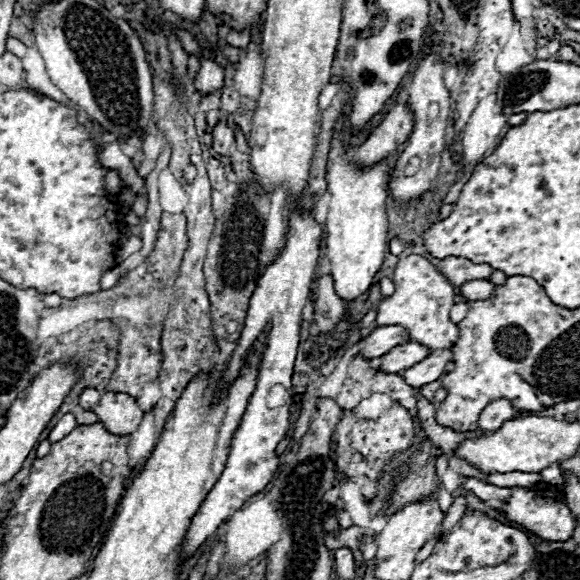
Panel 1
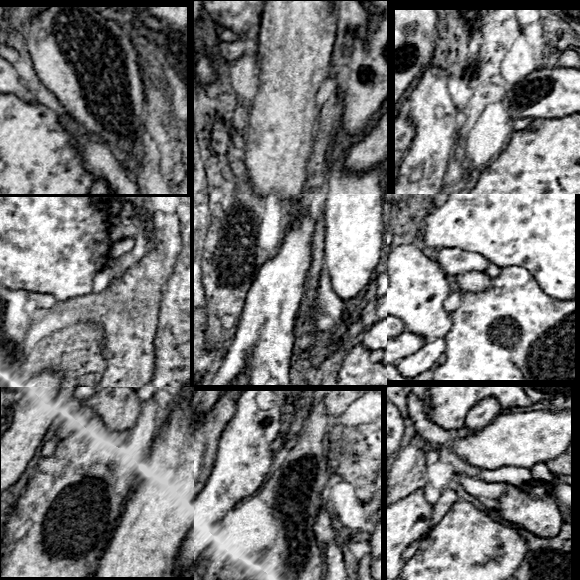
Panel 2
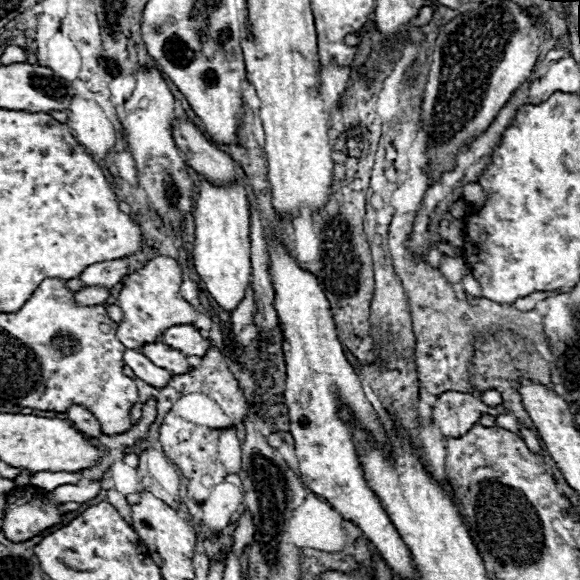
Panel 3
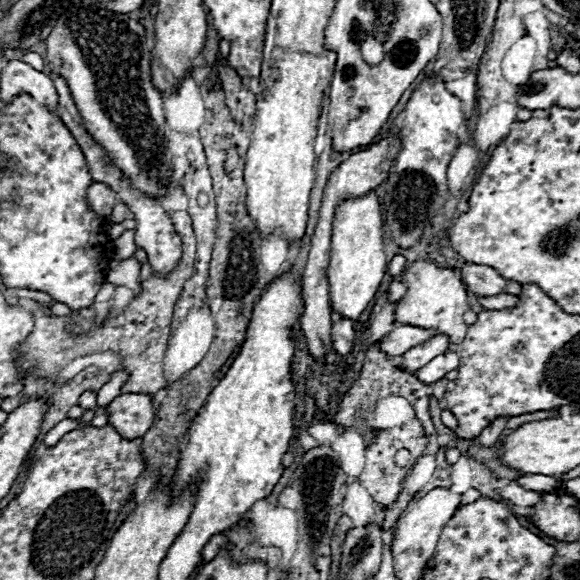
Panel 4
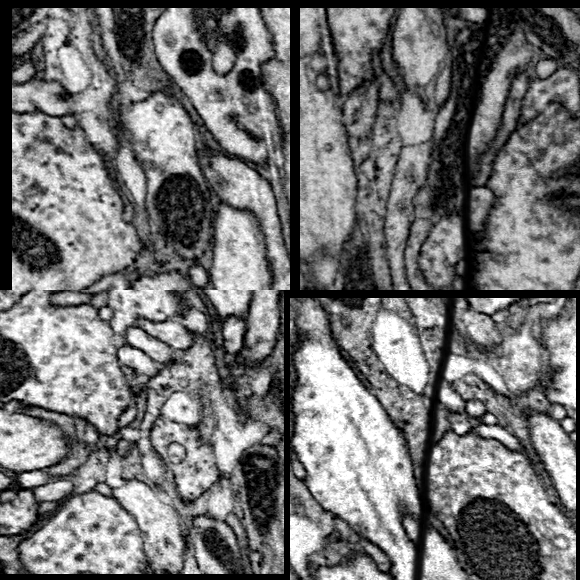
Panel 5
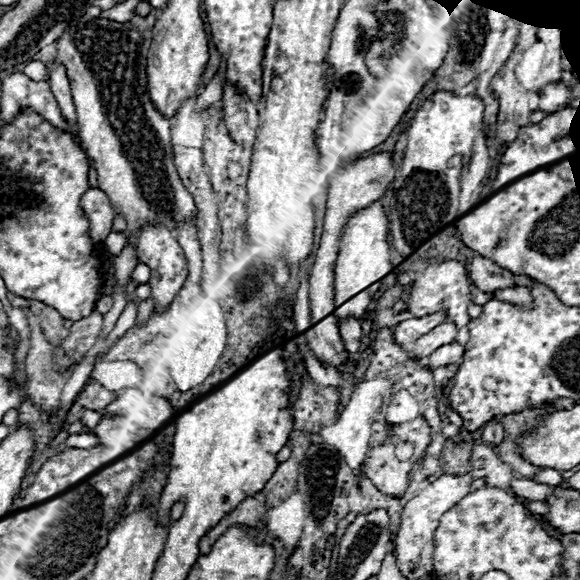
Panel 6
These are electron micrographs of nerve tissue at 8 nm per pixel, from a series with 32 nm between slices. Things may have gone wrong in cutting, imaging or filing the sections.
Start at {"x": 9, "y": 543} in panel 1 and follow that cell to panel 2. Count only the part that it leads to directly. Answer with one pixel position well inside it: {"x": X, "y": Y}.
{"x": 71, "y": 506}

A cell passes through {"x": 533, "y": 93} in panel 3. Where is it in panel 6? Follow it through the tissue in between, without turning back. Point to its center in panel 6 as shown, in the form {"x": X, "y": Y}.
{"x": 18, "y": 90}

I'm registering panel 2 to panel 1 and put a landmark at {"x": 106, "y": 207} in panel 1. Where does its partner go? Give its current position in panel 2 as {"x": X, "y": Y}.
{"x": 98, "y": 206}

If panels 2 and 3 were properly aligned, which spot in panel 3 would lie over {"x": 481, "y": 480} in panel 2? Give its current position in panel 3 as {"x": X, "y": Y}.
{"x": 85, "y": 484}

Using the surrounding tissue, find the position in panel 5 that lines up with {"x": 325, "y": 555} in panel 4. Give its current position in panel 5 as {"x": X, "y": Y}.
{"x": 255, "y": 550}

